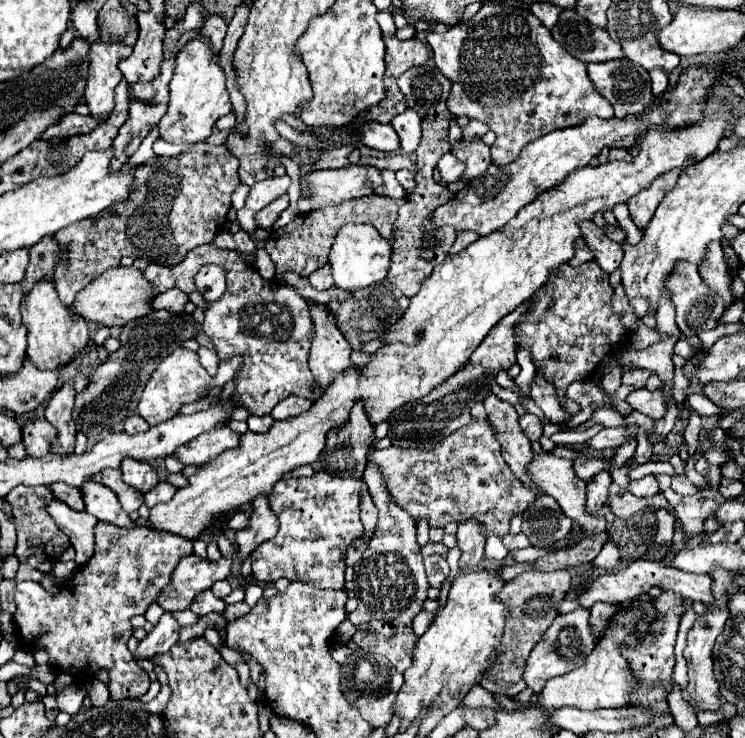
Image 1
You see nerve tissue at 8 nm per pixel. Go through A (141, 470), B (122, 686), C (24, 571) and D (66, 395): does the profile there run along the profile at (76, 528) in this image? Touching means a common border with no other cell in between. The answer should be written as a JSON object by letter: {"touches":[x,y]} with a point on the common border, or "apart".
{"A":"apart","B":{"touches":[94,546]},"C":"apart","D":"apart"}

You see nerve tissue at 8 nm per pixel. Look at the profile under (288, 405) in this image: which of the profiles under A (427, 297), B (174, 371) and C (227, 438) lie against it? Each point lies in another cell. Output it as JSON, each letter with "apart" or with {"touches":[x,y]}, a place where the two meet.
{"A":{"touches":[295,416]},"B":"apart","C":"apart"}

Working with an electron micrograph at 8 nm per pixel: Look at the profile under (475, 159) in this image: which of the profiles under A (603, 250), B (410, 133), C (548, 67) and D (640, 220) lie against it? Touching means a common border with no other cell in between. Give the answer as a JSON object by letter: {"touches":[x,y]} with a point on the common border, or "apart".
{"A":"apart","B":"apart","C":{"touches":[490,154]},"D":"apart"}

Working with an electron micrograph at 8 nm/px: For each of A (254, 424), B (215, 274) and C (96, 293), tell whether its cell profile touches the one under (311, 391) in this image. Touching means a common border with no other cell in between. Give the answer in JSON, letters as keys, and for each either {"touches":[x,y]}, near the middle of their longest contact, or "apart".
{"A":{"touches":[260,415]},"B":{"touches":[200,292]},"C":{"touches":[150,282]}}

